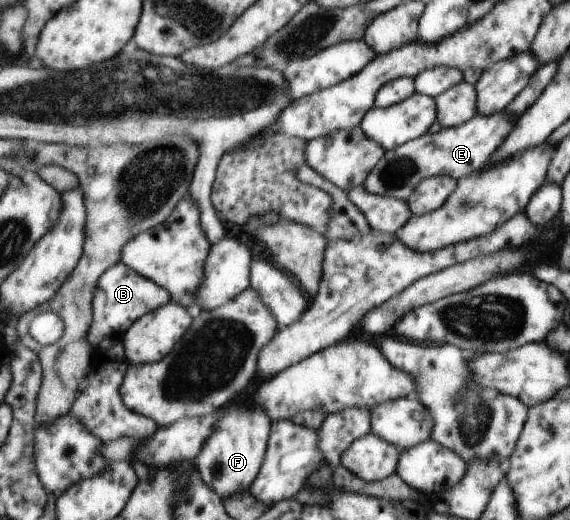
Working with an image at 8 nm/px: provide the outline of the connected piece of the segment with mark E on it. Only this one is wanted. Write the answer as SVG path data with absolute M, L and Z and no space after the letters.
M504 112L476 114L457 127L441 127L436 133L424 133L422 137L387 150L382 160L367 174L362 185L370 194L406 201L415 186L428 177L446 175L457 181L462 177L474 175L484 168L487 158L494 154L504 137L510 134L515 120Z

